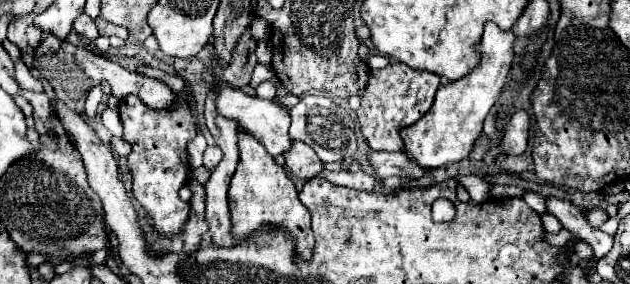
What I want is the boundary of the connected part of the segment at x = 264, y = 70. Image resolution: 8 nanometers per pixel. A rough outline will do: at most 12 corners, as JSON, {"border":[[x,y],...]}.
{"border":[[257,63],[251,87],[275,77],[271,65]]}

